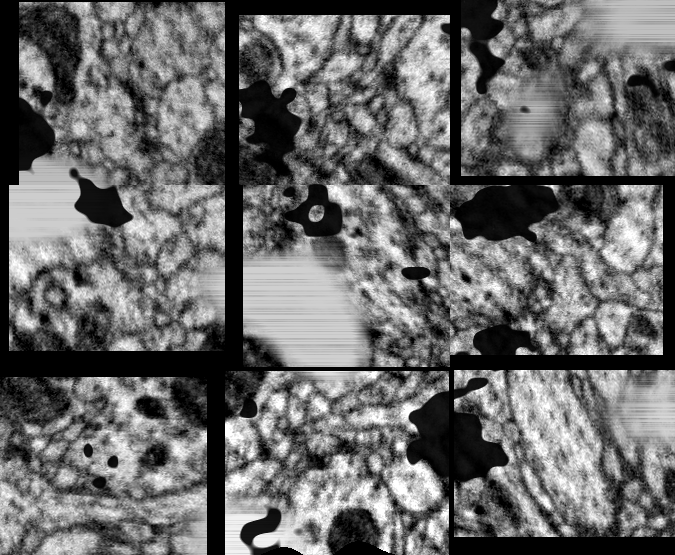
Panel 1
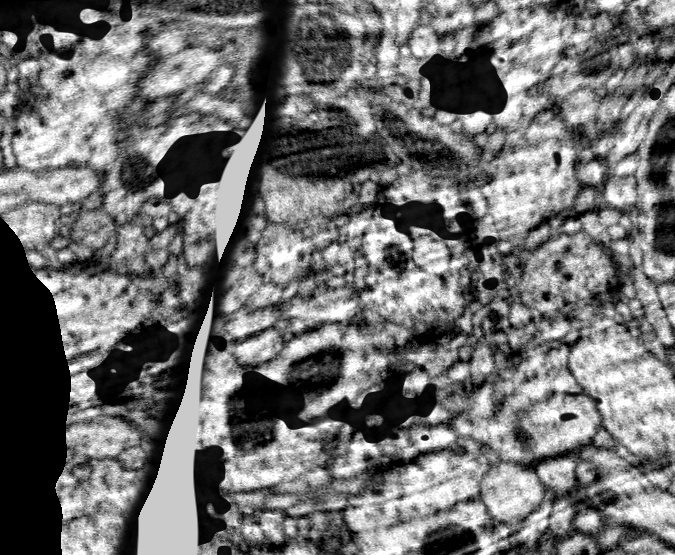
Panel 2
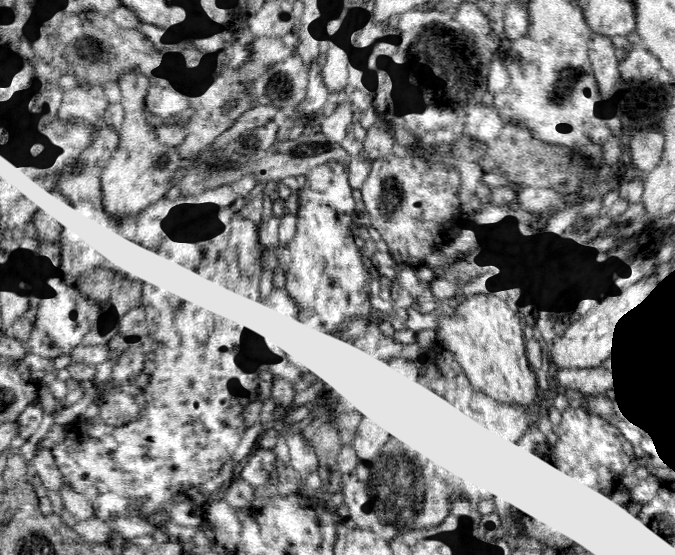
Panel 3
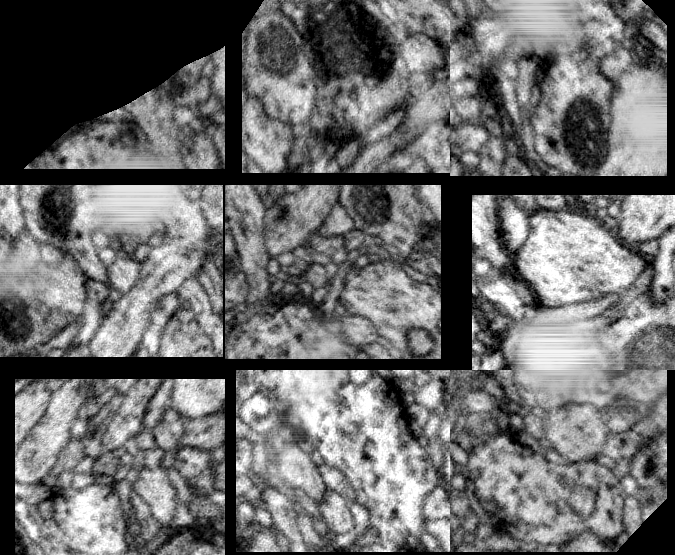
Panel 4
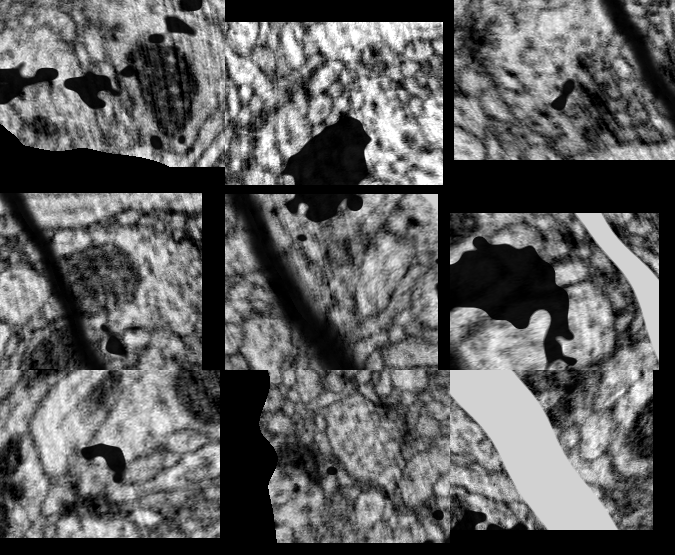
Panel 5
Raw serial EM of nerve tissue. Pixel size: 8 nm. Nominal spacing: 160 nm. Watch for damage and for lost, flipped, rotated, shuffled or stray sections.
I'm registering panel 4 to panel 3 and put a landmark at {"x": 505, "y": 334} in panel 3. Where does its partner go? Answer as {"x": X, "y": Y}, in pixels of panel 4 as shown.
{"x": 595, "y": 250}

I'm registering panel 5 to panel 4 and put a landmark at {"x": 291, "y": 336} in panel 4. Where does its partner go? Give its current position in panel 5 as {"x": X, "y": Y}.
{"x": 564, "y": 9}

